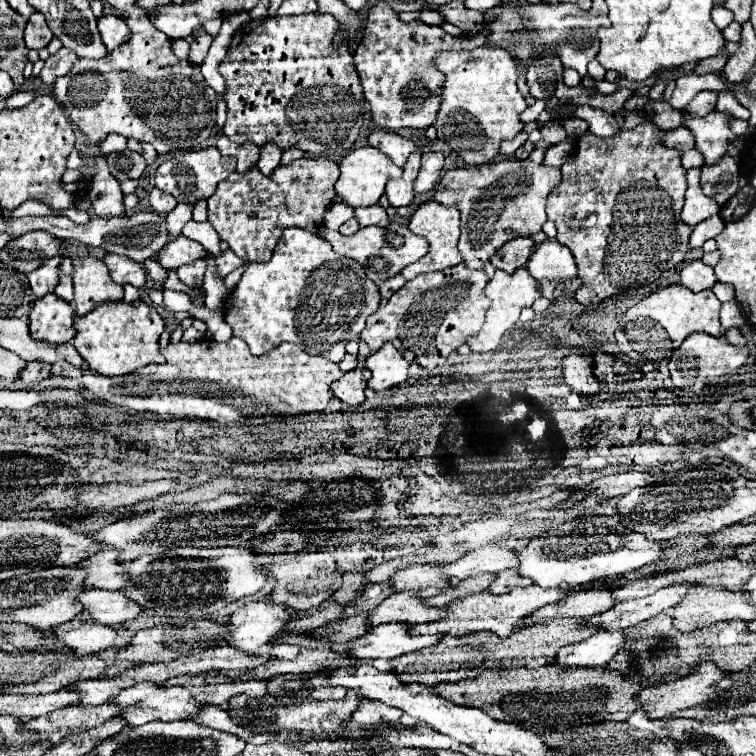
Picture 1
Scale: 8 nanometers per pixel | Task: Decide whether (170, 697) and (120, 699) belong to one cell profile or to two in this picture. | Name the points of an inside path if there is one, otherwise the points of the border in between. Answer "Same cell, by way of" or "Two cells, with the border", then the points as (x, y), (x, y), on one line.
Same cell, by way of (154, 696)

